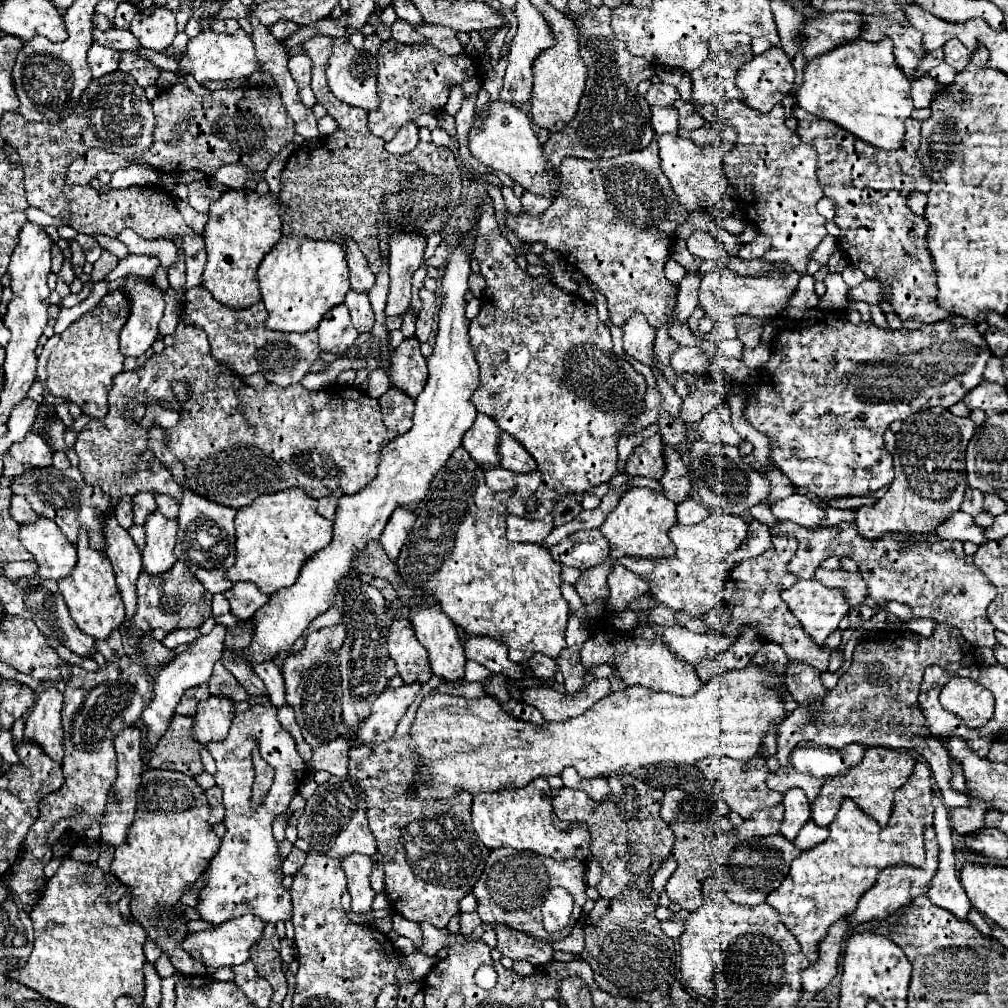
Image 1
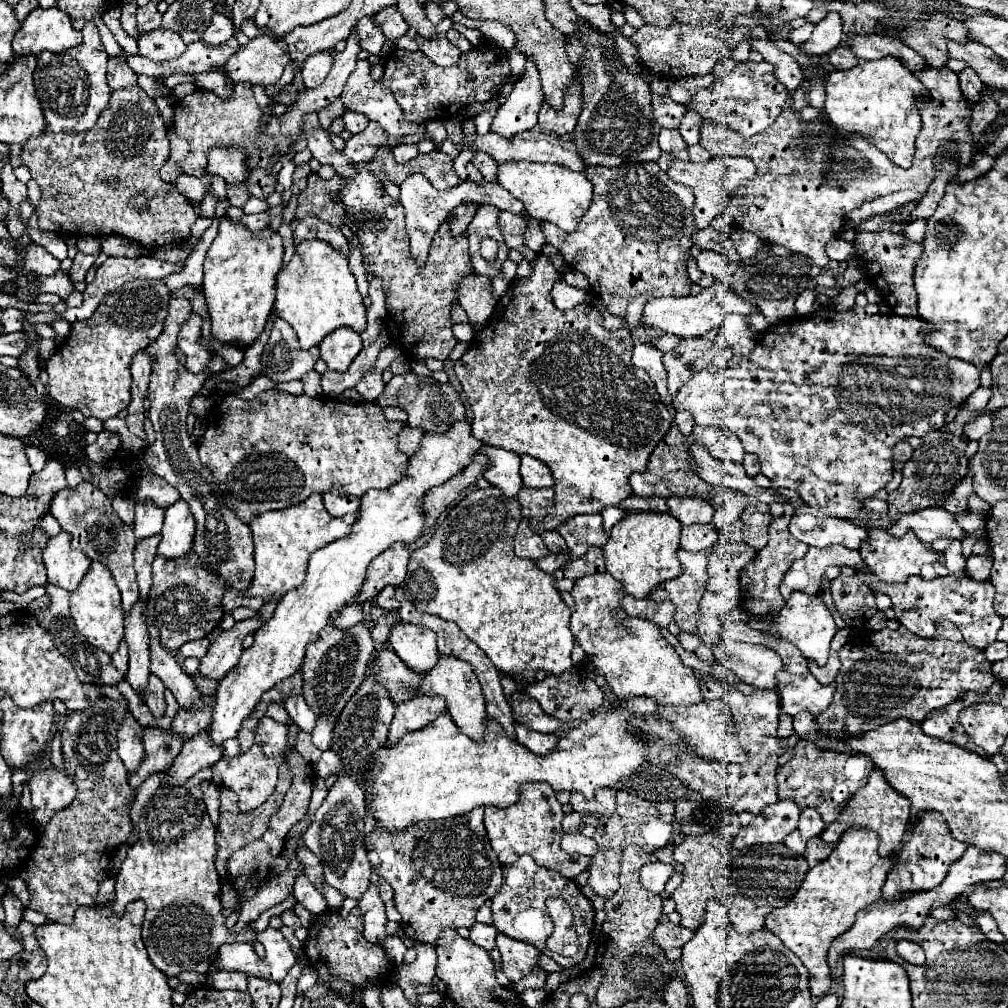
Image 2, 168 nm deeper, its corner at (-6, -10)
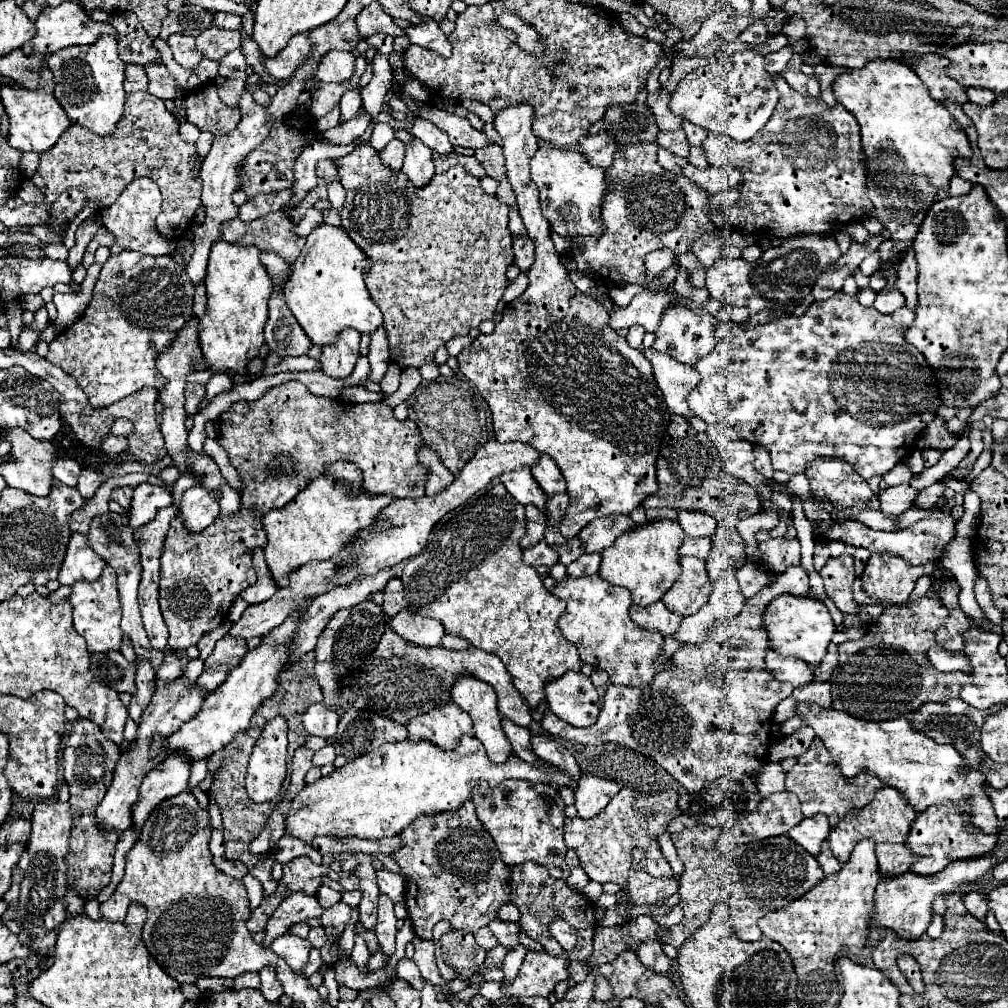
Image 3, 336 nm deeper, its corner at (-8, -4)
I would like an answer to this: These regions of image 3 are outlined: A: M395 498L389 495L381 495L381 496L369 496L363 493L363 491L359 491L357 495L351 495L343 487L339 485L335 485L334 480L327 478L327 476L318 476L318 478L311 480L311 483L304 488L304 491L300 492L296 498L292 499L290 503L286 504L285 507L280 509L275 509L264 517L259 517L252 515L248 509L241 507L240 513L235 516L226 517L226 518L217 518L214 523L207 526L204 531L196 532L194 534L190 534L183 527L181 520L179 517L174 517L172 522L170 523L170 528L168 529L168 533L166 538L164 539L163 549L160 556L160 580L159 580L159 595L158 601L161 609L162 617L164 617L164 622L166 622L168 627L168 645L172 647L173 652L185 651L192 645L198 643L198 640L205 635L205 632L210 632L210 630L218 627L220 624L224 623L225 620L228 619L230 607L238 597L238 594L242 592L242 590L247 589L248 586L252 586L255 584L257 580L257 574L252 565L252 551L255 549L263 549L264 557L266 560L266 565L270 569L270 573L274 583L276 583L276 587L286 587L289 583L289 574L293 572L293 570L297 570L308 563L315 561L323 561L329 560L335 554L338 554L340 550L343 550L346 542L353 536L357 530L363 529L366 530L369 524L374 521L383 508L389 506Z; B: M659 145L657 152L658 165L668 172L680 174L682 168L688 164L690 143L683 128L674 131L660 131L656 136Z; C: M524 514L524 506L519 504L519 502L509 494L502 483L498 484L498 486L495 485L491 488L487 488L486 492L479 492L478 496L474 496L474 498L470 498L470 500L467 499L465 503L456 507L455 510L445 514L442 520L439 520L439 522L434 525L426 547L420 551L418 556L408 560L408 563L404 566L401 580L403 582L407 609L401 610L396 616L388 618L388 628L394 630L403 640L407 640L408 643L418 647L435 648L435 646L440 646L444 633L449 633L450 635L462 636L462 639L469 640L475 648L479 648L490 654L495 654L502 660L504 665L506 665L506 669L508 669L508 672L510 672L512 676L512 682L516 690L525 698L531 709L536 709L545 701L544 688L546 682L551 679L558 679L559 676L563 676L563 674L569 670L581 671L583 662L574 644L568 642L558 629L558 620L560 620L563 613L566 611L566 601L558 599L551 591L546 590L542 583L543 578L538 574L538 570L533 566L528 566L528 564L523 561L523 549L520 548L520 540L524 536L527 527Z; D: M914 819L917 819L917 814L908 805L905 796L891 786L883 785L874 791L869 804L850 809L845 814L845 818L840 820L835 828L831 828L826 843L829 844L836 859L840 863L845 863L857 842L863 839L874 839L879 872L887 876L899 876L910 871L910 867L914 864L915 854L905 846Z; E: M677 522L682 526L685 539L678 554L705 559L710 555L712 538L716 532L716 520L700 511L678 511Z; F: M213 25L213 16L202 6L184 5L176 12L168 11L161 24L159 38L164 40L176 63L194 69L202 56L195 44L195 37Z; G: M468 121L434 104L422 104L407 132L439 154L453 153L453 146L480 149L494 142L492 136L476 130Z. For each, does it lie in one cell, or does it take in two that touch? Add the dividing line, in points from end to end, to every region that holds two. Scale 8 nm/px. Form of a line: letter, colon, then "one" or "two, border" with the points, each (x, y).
A: two, border (262, 517), (261, 523), (266, 536), (263, 549)
B: two, border (659, 147), (666, 147), (671, 152), (686, 159)
C: two, border (407, 609), (424, 616), (434, 617), (440, 622), (445, 632)
D: one
E: two, border (685, 537), (706, 535), (711, 538)
F: two, border (194, 37), (176, 32), (171, 34), (165, 41)
G: two, border (418, 116), (428, 119), (437, 125), (447, 135), (447, 138), (453, 145)

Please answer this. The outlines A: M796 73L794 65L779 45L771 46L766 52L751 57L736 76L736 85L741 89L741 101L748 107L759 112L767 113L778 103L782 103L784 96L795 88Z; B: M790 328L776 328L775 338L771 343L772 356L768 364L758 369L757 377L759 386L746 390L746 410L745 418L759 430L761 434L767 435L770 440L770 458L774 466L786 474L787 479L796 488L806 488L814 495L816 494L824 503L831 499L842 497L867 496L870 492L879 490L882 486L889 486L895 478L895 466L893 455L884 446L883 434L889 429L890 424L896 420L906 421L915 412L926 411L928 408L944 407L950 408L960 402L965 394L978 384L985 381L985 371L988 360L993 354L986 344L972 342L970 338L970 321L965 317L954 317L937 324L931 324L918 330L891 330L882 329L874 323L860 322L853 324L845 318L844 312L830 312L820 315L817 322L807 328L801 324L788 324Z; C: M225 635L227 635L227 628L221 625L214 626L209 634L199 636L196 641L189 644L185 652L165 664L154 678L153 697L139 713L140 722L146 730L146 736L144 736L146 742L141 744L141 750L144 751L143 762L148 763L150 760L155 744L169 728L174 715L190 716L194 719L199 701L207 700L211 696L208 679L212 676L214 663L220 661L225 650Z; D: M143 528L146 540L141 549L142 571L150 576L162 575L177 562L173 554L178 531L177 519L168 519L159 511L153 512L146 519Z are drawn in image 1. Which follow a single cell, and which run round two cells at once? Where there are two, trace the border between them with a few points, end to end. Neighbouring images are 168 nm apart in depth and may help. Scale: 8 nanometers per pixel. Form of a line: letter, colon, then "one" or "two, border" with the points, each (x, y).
A: one
B: one
C: two, border (207, 683), (204, 682), (190, 687), (179, 698), (174, 709), (175, 714)
D: one

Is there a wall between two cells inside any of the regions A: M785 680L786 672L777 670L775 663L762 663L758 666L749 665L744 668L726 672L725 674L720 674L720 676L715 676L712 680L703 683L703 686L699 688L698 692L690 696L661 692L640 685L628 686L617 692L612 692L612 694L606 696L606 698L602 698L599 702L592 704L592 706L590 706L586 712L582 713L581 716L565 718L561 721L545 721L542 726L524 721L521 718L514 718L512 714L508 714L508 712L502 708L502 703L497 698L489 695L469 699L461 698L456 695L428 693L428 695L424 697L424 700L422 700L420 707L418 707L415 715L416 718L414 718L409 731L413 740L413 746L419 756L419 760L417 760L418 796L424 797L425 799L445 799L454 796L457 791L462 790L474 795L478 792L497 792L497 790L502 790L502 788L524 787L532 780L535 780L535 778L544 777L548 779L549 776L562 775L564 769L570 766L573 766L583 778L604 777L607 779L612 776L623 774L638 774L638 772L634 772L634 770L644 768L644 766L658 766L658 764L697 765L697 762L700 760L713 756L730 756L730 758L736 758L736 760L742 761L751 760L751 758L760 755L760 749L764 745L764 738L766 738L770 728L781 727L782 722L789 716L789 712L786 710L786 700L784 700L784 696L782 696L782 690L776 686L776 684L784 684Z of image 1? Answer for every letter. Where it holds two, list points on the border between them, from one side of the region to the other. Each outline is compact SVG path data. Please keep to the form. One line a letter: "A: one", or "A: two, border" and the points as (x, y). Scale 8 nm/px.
A: one

